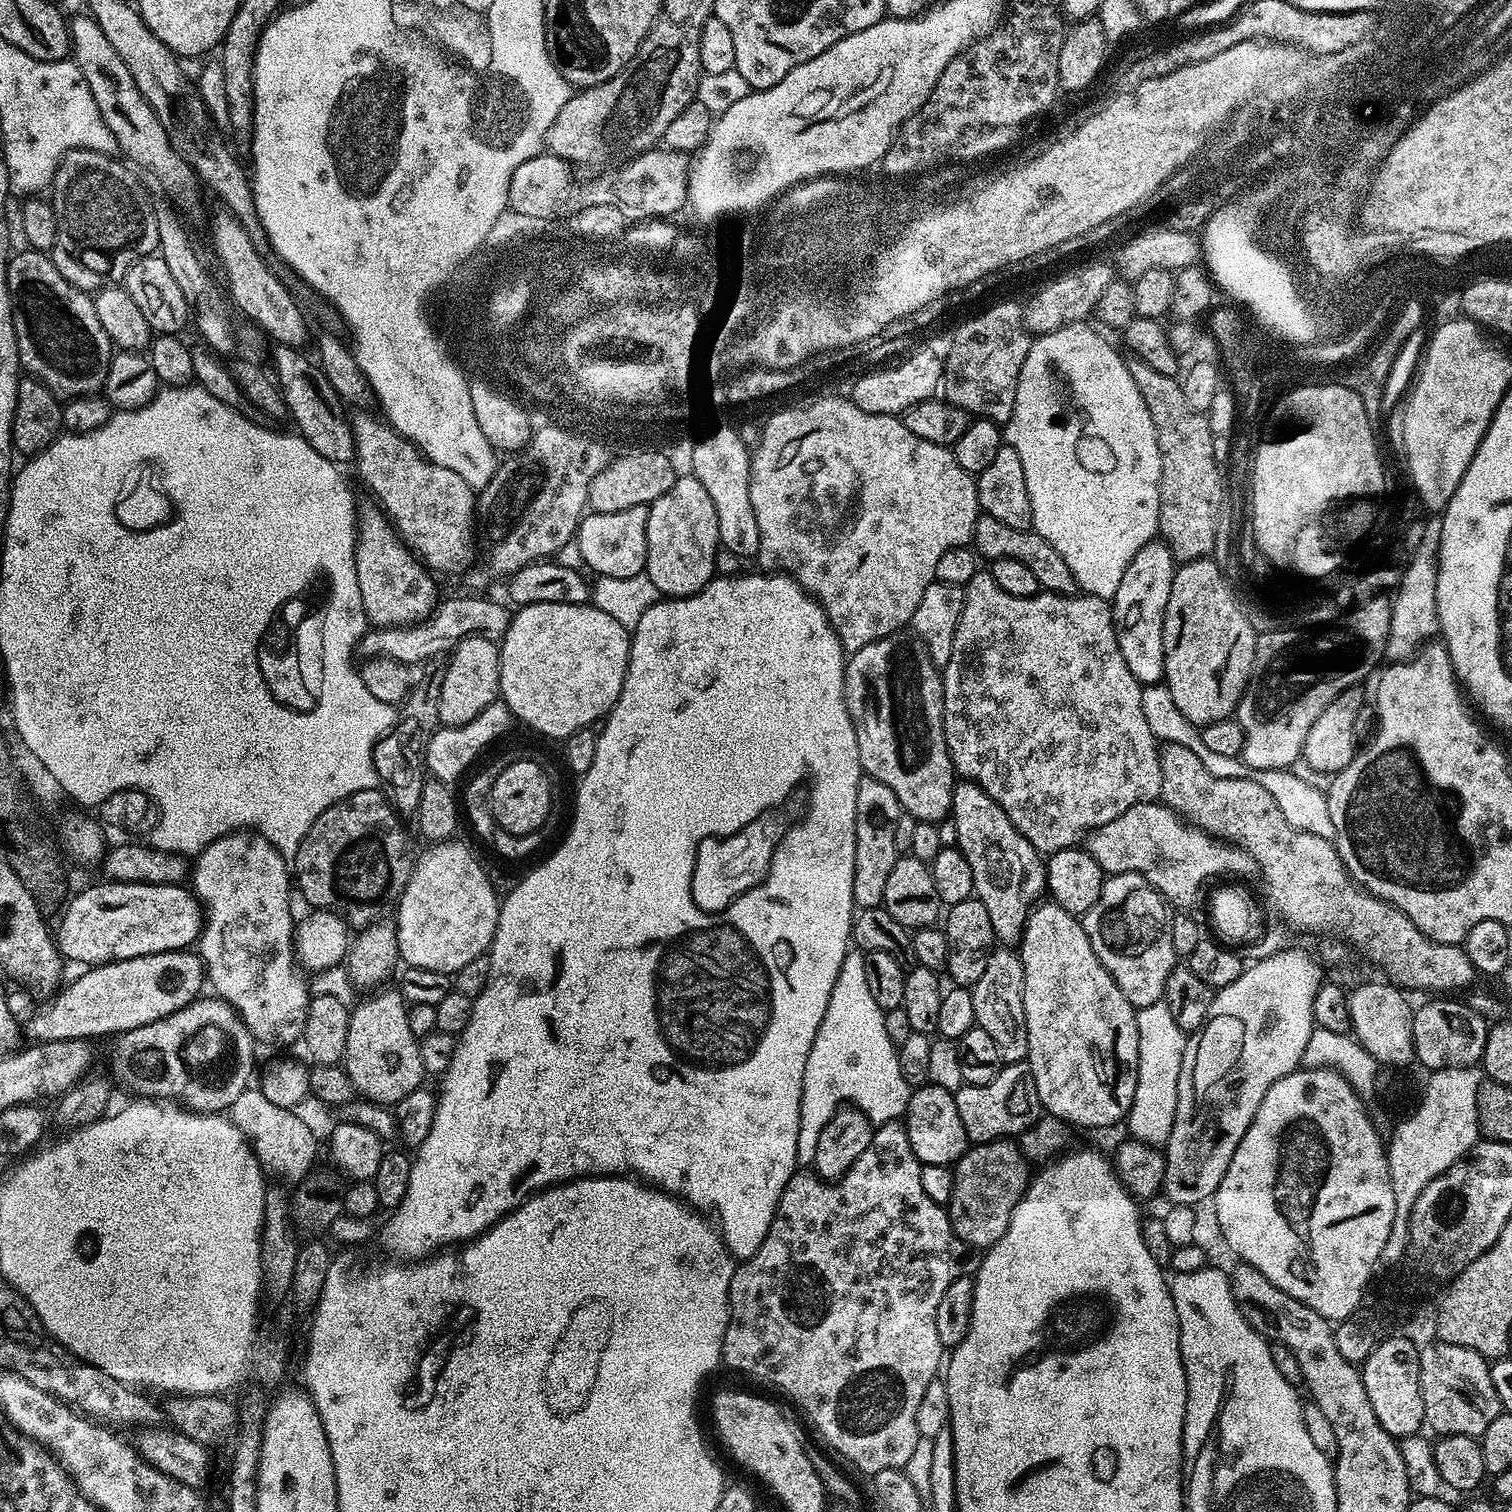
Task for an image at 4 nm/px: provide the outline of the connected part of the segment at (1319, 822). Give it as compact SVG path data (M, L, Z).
M1204 745L1204 756L1201 756L1202 766L1209 770L1210 774L1220 778L1244 778L1258 782L1263 789L1269 790L1271 796L1278 804L1279 809L1288 822L1296 829L1310 834L1317 834L1318 837L1333 839L1335 830L1333 822L1330 821L1327 795L1309 786L1300 778L1295 778L1291 771L1276 769L1274 771L1258 771L1250 768L1239 757L1217 754Z

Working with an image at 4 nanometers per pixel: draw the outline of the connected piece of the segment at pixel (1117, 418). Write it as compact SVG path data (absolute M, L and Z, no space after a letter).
M1084 322L1068 324L1064 328L1037 335L1033 339L1030 350L1026 354L1026 362L1022 366L1012 417L1007 424L1003 425L1002 436L1018 454L1018 458L1022 458L1022 474L1026 474L1026 490L1030 494L1032 507L1032 528L1038 534L1042 534L1042 538L1046 538L1046 542L1050 542L1050 546L1054 546L1058 554L1062 554L1066 566L1070 566L1074 574L1076 587L1081 593L1111 601L1118 590L1118 582L1122 582L1122 574L1126 574L1126 566L1130 566L1134 554L1138 554L1138 550L1142 550L1142 546L1146 546L1157 535L1162 458L1154 422L1151 421L1150 412L1146 408L1142 394L1134 384L1134 378L1127 370L1125 357L1120 357L1094 329L1087 326L1088 324Z

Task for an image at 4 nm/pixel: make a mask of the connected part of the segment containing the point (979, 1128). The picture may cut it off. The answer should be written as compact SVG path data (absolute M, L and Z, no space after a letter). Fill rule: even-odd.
M1026 1062L1004 1064L994 1078L985 1084L963 1083L955 1089L958 1118L966 1129L972 1144L985 1144L991 1140L1019 1137L1042 1115L1038 1086L1034 1086L1034 1074Z

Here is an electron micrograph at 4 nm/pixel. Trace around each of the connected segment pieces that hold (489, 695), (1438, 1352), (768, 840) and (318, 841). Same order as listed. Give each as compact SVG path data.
M468 636L452 649L447 662L438 714L441 725L453 728L478 718L500 696L500 649L495 640Z
M1435 1343L1420 1348L1424 1423L1436 1431L1437 1437L1466 1434L1478 1438L1502 1410L1498 1390L1494 1390L1489 1361L1466 1346Z
M769 810L733 836L711 836L700 843L692 875L692 893L697 906L707 912L720 912L733 904L743 892L763 884L776 848L782 843L789 827L790 820L780 810Z
M379 787L350 794L344 800L330 806L310 826L298 854L294 857L294 880L300 883L300 892L304 900L316 910L337 912L353 929L359 930L370 926L385 915L384 912L399 901L414 867L414 852L408 849L408 832L391 802Z

